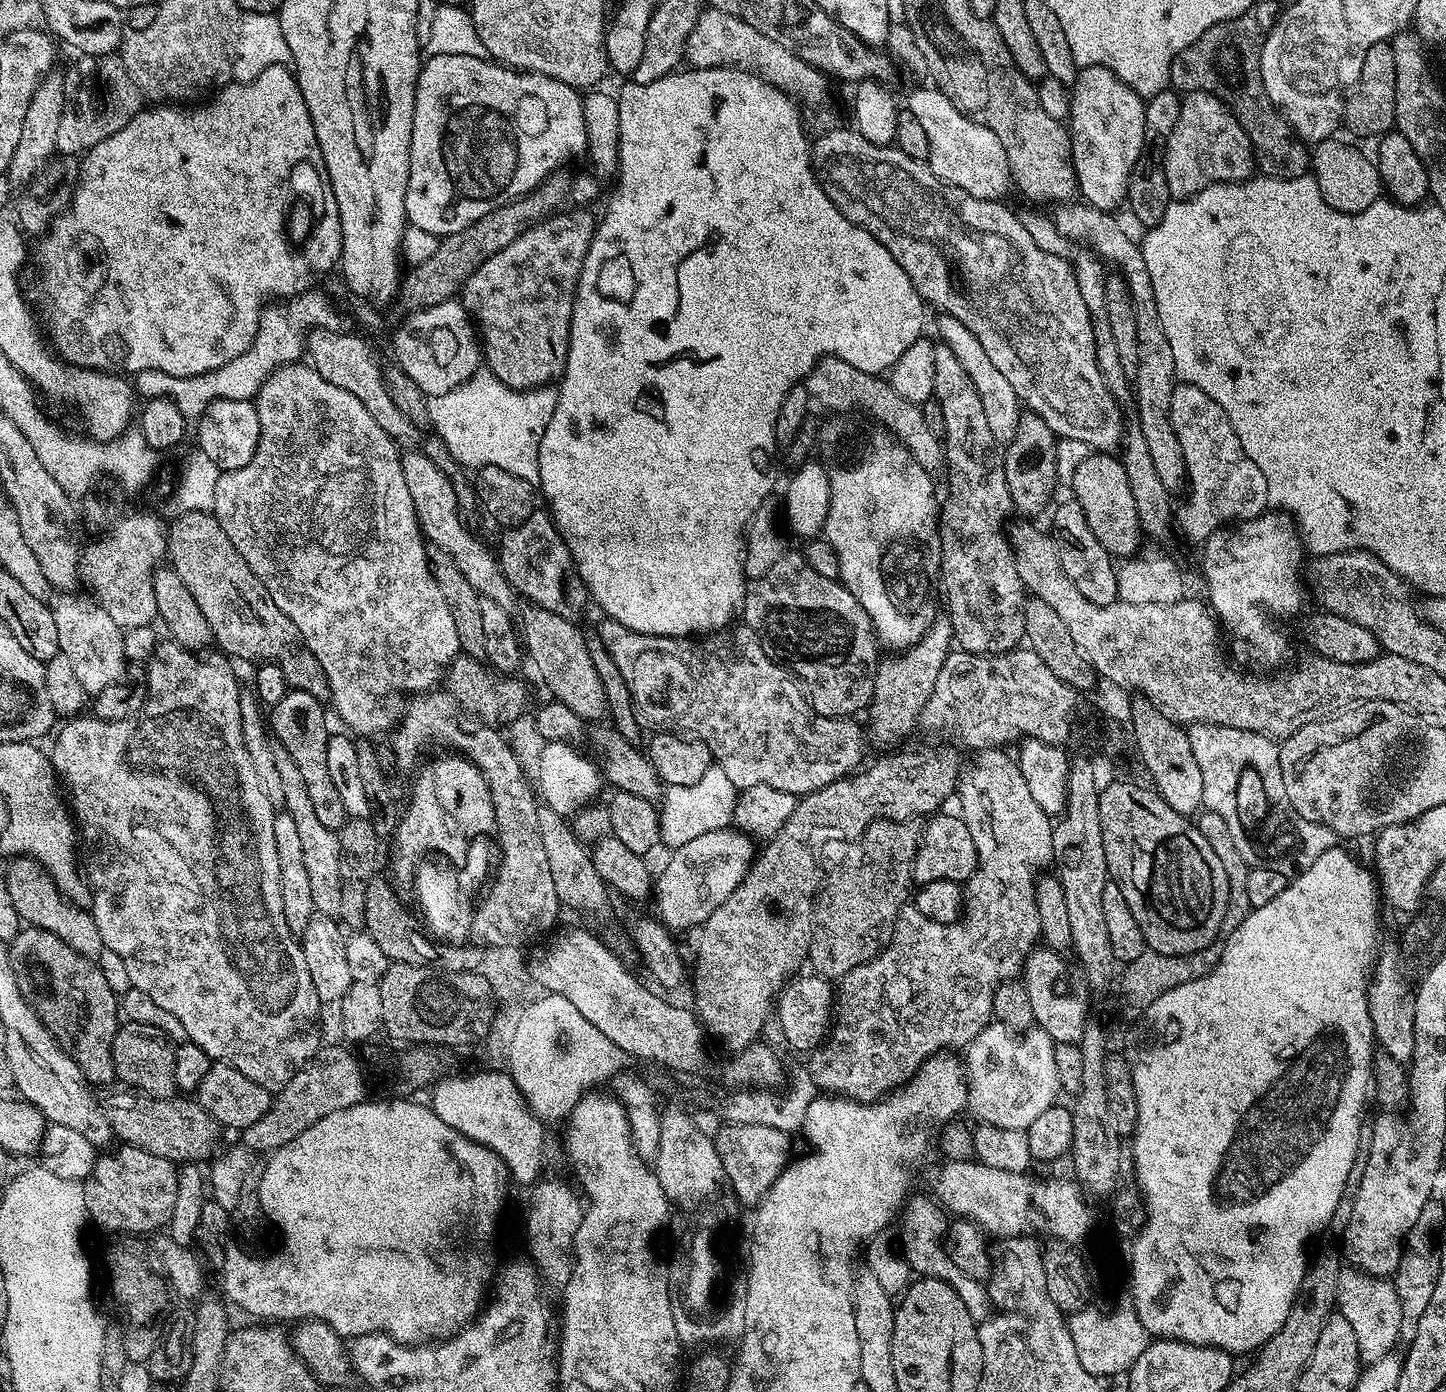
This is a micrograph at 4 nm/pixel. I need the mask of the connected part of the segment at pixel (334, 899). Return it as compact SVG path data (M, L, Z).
M278 746L273 751L276 769L278 774L280 774L280 782L282 782L282 804L285 811L294 818L299 833L304 852L304 867L306 869L306 878L308 878L308 890L310 890L310 895L312 895L315 911L319 915L328 915L332 919L337 919L340 892L344 883L339 862L338 834L318 821L312 801L310 801L310 796L308 796L306 778L286 749Z

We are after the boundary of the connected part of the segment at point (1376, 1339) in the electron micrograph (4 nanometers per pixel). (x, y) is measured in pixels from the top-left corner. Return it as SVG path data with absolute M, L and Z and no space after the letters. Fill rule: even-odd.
M1364 1270L1356 1272L1343 1273L1343 1283L1338 1288L1338 1312L1346 1317L1355 1331L1361 1361L1365 1365L1371 1365L1396 1348L1396 1339L1399 1338L1400 1327L1404 1324L1406 1308L1398 1302L1391 1279L1381 1278Z

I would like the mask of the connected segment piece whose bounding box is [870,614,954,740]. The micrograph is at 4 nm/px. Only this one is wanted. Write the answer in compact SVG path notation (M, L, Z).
M940 614L928 627L926 635L921 636L916 643L889 655L892 656L889 660L879 661L870 705L872 732L878 739L900 740L912 727L917 727L920 711L924 709L934 690L938 670L942 670L942 662L946 662L953 644L951 622L947 615Z

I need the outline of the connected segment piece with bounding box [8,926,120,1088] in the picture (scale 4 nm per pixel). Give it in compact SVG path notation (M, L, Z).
M31 926L21 927L19 933L12 941L9 941L8 945L10 957L15 965L21 966L30 956L36 958L42 966L48 978L50 998L41 1005L39 1004L38 1012L61 1049L73 1058L89 1085L97 1088L97 1086L113 1083L115 1072L112 1046L114 1034L120 1027L120 1004L105 974L95 965L96 962L78 954L72 947L67 946L66 942L62 942L56 934Z

